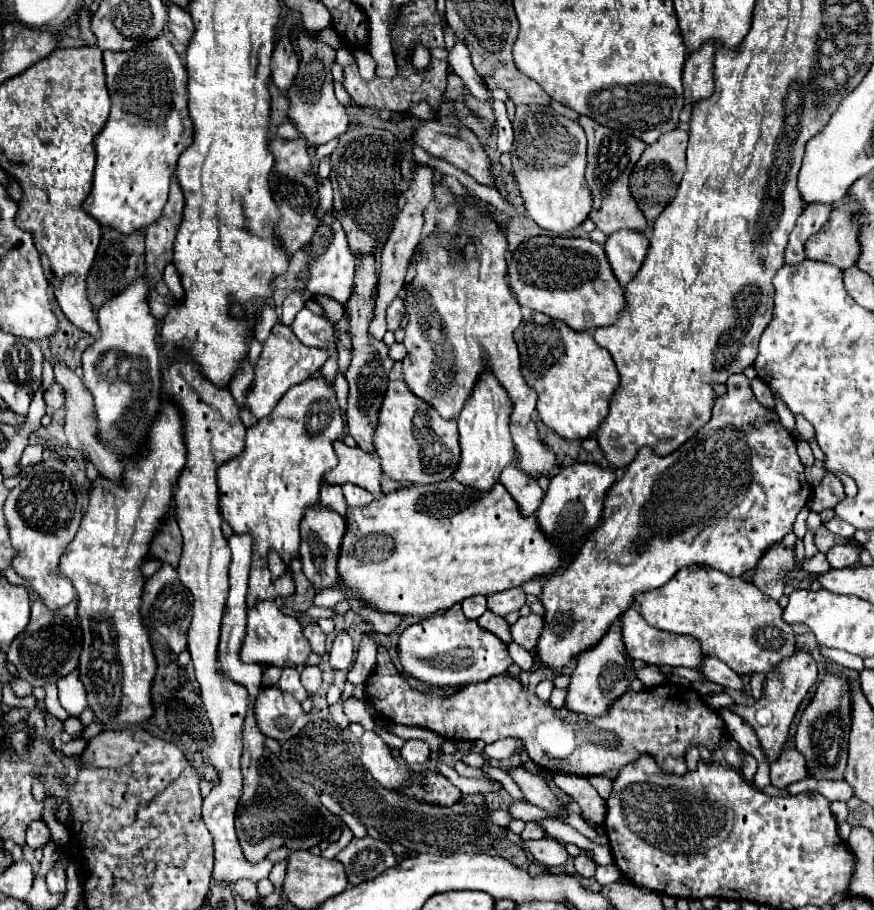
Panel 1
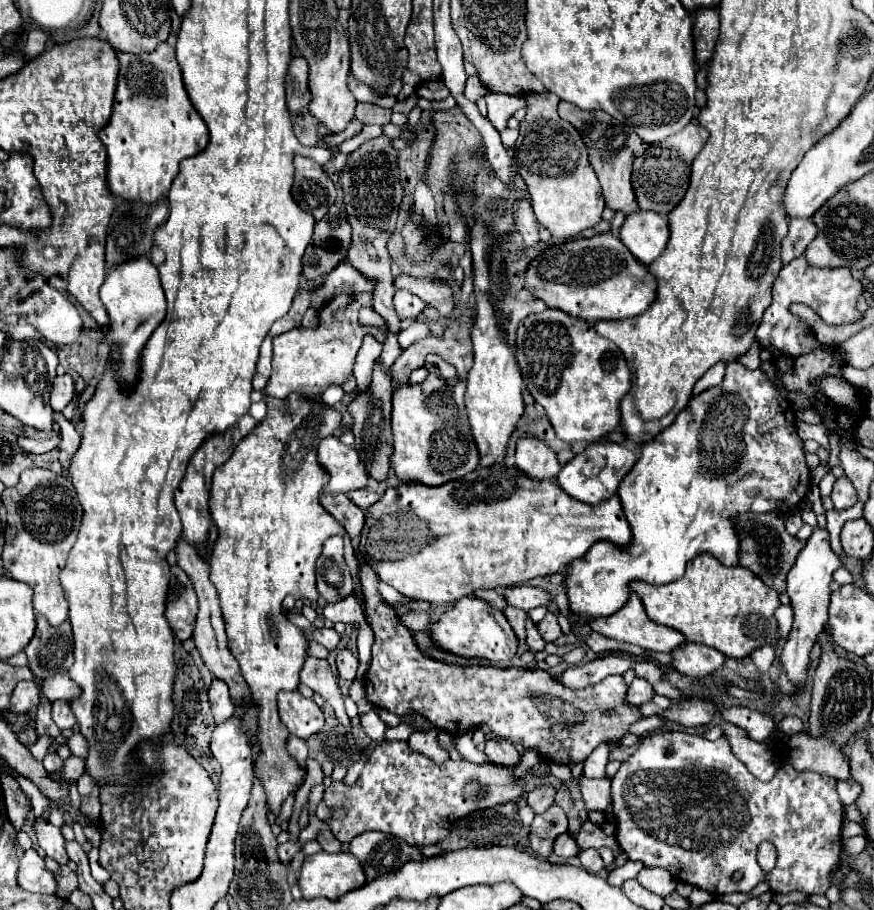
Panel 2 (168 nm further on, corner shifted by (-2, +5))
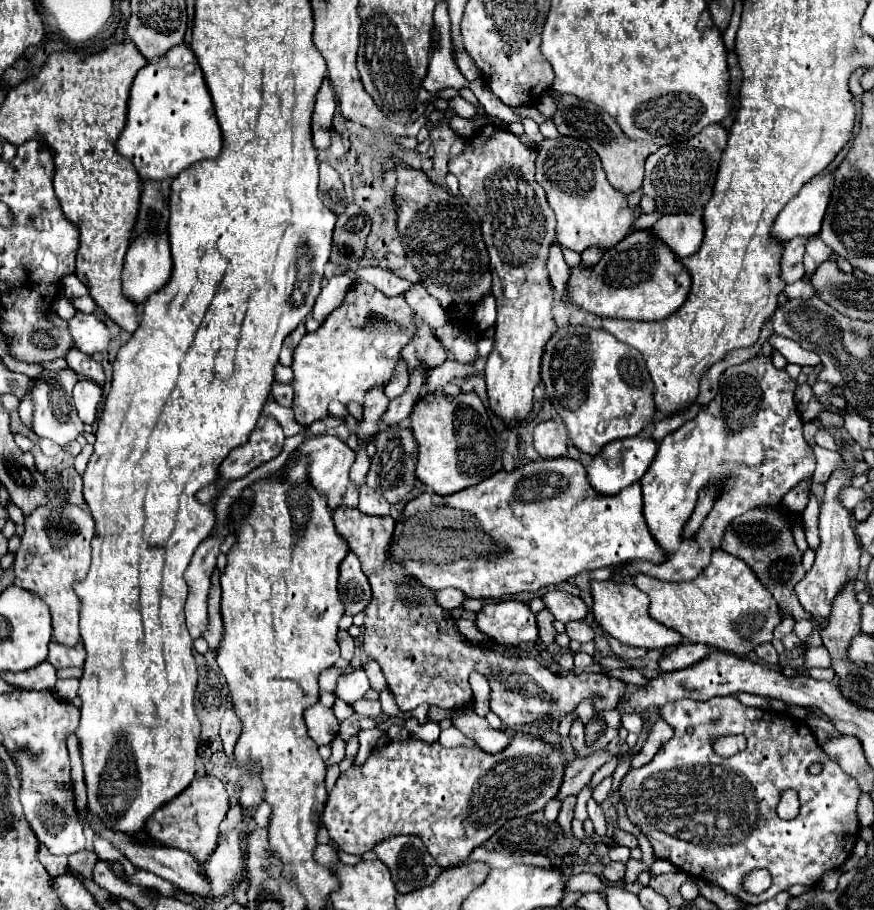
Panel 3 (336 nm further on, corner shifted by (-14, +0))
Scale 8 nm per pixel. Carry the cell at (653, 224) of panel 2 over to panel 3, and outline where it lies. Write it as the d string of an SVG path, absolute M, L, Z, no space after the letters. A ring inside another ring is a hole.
M691 214L661 216L655 226L649 228L651 236L663 242L677 258L685 258L699 250L703 240L703 222Z

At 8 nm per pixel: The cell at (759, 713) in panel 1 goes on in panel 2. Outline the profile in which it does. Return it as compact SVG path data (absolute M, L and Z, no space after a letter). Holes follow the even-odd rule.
M813 527L813 535L807 539L793 569L787 575L787 595L791 597L791 607L793 607L793 629L785 641L781 665L797 689L801 689L805 675L807 675L809 651L813 649L817 635L823 631L823 627L827 623L827 605L829 605L829 597L831 597L829 585L833 581L833 573L839 567L841 567L841 559L831 549L829 531L821 529L821 527Z

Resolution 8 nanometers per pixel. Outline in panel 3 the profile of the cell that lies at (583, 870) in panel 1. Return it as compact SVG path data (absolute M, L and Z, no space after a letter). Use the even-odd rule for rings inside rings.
M609 862L609 864L605 864L603 876L605 876L605 880L611 882L611 884L621 882L623 876L625 876L625 866L623 866L621 862Z

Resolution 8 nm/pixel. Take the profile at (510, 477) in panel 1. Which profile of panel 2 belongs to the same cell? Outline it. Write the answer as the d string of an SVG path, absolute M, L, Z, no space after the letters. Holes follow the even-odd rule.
M521 437L517 441L515 465L531 479L553 479L561 469L555 451L537 437Z

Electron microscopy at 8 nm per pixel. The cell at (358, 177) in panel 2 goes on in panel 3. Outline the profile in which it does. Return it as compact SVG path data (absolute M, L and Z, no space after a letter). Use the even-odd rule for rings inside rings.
M413 316L413 320L411 320L413 324L415 324L415 332L417 332L417 336L419 336L419 342L409 342L405 348L403 348L403 352L401 352L401 356L403 356L403 360L407 362L407 366L409 366L409 372L413 370L413 368L435 368L435 366L439 366L439 364L443 364L443 360L447 358L447 352L445 352L445 348L441 346L441 342L435 338L435 334L433 334L433 330L419 318L419 316Z

